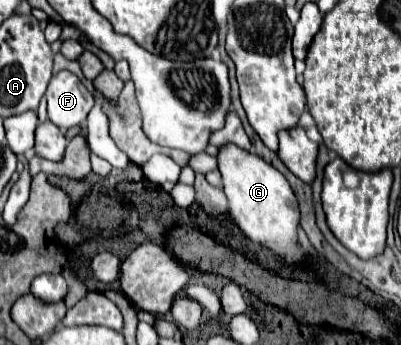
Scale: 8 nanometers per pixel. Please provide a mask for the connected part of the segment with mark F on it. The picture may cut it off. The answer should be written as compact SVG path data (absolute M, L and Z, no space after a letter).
M59 71L47 87L49 119L63 131L81 125L93 109L91 93L71 71Z

